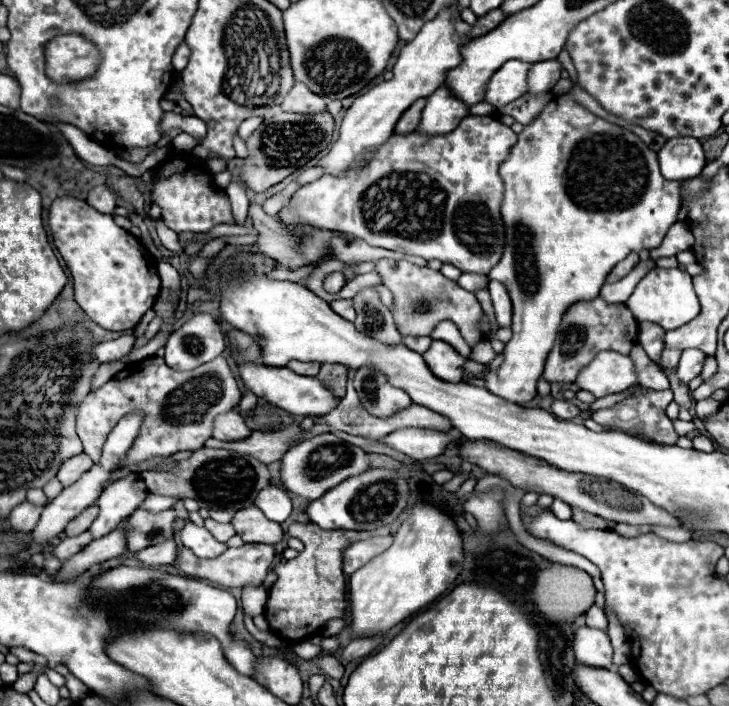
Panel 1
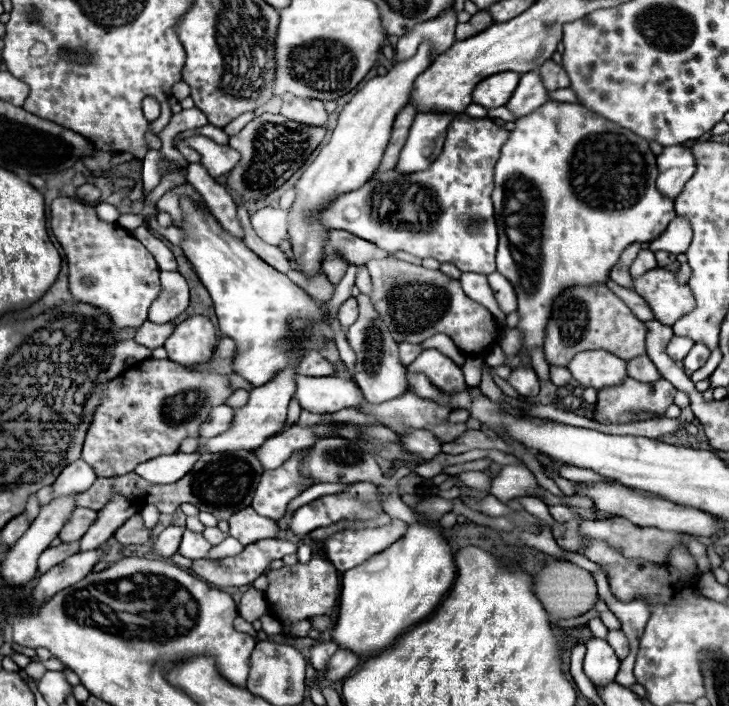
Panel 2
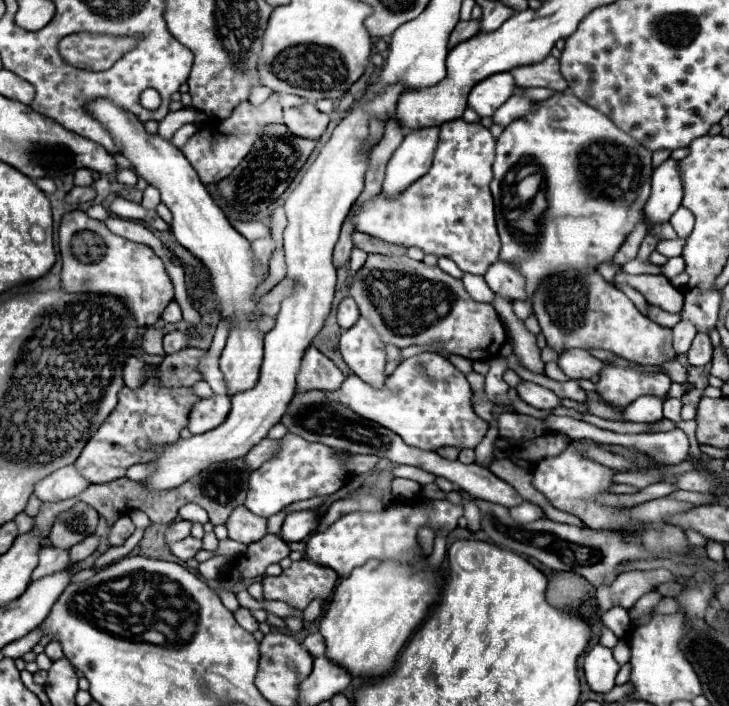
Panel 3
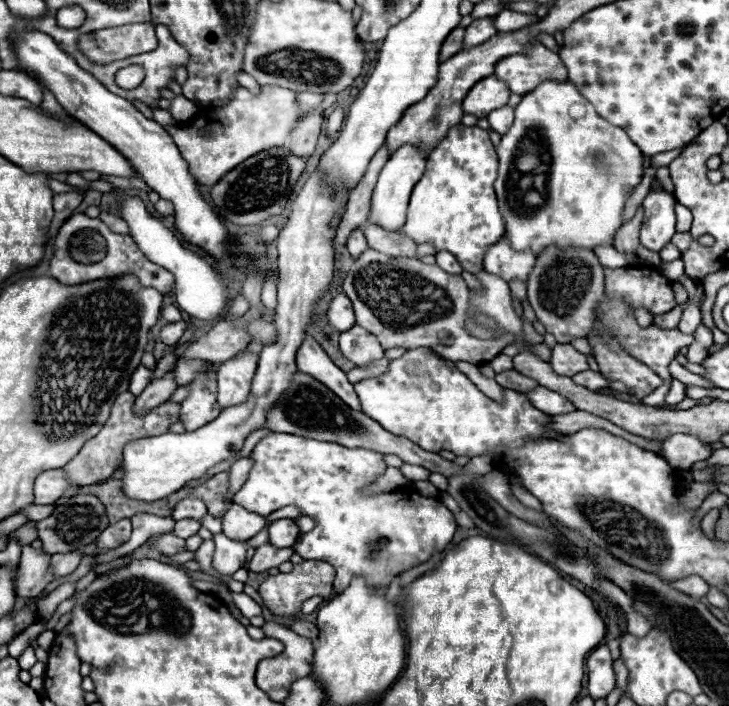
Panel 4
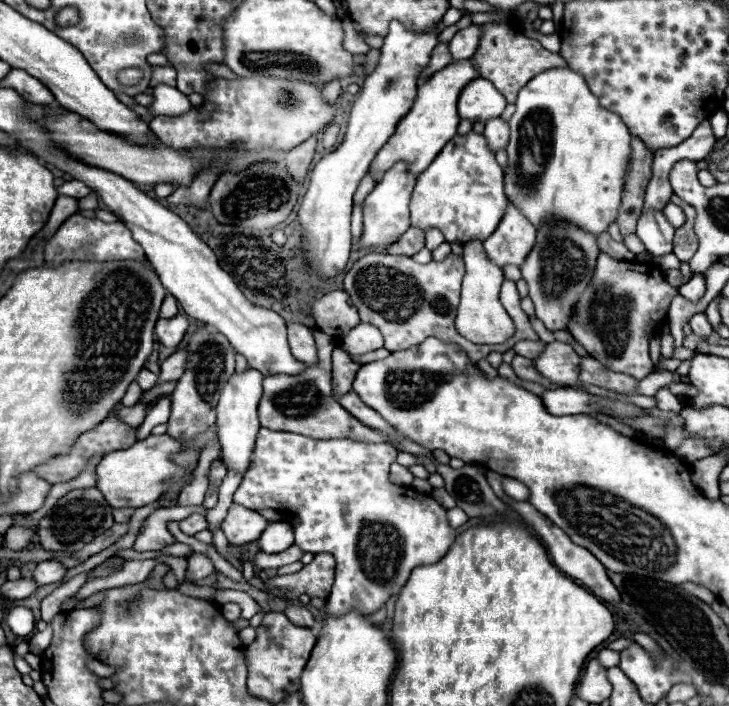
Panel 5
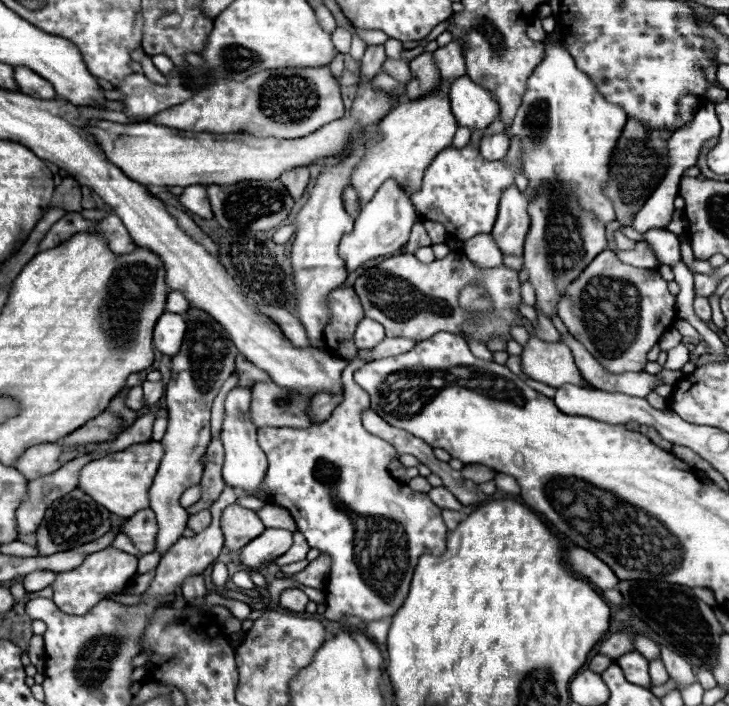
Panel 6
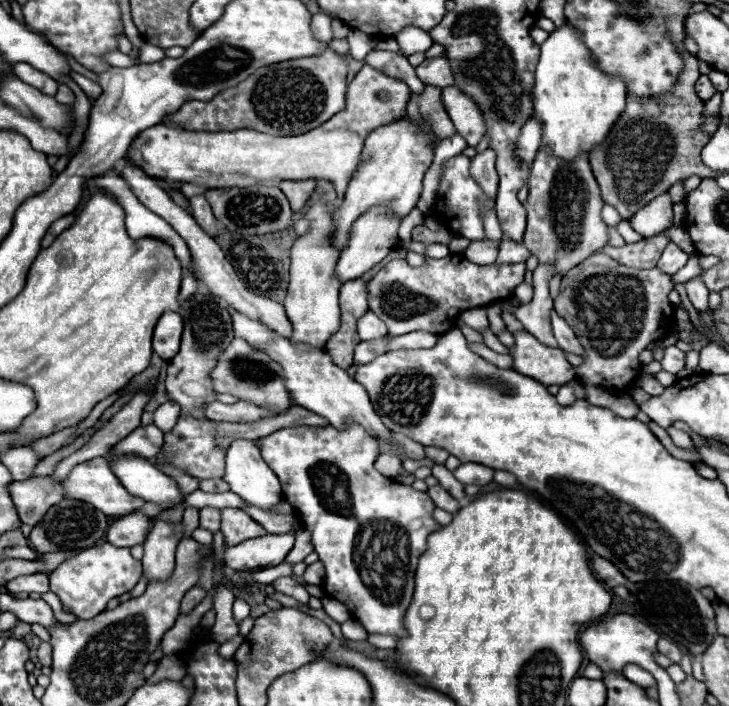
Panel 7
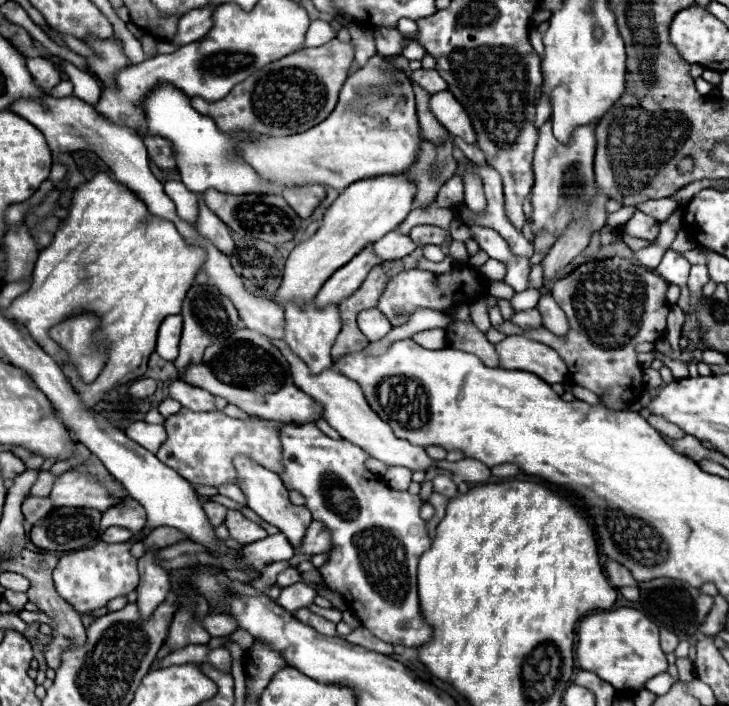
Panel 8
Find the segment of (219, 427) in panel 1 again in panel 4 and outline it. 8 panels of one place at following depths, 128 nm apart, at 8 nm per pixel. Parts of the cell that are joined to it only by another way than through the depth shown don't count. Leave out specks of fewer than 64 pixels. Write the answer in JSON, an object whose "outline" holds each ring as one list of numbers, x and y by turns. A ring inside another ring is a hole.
{"outline":[[212,364,212,374,200,374,190,382,190,396,182,402,180,408,180,422,186,426,186,430,206,426,222,412,216,392,216,368,218,366]]}

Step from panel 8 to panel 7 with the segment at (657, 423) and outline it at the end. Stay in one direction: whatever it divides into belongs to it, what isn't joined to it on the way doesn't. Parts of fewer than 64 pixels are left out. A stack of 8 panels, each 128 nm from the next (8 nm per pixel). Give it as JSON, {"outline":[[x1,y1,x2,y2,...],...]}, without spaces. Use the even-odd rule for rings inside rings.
{"outline":[[666,428,666,432,670,434,670,438,674,440,674,444,678,446,678,448,682,448,682,450,694,450,694,444,692,444,692,440,690,440,690,436,686,434,686,432,682,432,682,430,676,430,676,428]]}

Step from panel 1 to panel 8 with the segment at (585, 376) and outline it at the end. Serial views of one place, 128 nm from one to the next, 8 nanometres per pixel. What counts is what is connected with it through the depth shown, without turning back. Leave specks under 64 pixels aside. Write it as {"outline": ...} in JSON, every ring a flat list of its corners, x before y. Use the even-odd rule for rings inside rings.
{"outline":[[522,334,504,338,496,344,496,350,500,354,500,368,504,370,534,372,548,384,564,382,568,376,566,362,558,356,556,350]]}

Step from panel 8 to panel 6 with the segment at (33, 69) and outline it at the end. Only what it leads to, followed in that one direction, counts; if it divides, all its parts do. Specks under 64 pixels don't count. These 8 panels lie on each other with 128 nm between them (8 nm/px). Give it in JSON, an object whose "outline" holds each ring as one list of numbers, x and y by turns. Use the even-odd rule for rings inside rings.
{"outline":[[24,66,14,68,14,78,16,78,16,84,20,86,20,92,24,92,24,94,30,94,30,96,42,98,42,100,56,98,52,84,44,82,44,78,40,78,38,74,32,74,32,70,28,70]]}

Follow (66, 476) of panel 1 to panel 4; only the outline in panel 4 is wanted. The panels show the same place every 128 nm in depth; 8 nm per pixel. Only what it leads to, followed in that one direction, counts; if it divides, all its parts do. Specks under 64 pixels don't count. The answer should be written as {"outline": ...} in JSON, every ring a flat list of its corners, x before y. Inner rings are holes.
{"outline":[[48,470,40,474,34,482,34,504,54,504,58,498,64,496,64,492,72,486,68,478,64,478,64,470]]}

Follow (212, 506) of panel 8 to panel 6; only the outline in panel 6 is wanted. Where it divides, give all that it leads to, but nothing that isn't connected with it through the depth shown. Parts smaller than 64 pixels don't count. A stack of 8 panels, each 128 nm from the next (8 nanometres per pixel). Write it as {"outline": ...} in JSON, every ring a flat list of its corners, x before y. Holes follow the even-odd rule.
{"outline":[[202,510,202,512,192,514,192,516,188,518,188,528,194,530,194,532,202,532,202,530,210,524,210,520,212,520,210,512,208,512,208,510]]}

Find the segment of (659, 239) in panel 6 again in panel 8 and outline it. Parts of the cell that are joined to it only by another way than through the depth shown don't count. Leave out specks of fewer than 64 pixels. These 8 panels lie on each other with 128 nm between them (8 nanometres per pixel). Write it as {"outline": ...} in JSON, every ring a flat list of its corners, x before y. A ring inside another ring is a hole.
{"outline":[[668,250,660,262,660,266,656,268,656,272,666,278,670,284,678,284,678,286,686,286,688,280,688,272,690,272,690,262,674,250]]}

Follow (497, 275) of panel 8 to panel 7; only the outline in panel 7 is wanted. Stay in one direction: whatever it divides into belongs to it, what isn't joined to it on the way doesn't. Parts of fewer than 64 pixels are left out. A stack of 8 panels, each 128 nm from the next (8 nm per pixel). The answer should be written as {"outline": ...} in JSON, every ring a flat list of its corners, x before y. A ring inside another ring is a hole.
{"outline":[[492,148,476,154,472,158,472,166,470,166,470,174,472,178,484,186,484,192,490,198,496,198,496,188,498,188,498,174,494,170,494,162,496,162,496,152],[506,236,502,238,496,264,516,264,516,262,526,262,528,258,530,258,530,252,524,248,524,244,512,242]]}

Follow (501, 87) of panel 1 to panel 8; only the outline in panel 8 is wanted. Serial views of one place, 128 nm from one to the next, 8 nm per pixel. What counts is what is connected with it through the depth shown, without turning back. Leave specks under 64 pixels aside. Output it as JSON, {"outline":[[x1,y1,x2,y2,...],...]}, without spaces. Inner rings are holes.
{"outline":[[444,90,444,94,432,94,430,110,448,132,464,138,468,144,476,144,476,132,472,130,468,112,460,106,460,102,456,102,456,98,452,98,448,90]]}

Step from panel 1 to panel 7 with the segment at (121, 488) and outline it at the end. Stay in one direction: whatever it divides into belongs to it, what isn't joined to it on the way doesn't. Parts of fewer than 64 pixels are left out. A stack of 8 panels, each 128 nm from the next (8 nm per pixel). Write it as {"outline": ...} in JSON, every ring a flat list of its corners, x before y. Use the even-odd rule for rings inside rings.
{"outline":[[30,574,30,576,22,576,22,578,14,578,12,582,6,584,6,588,14,594,18,592,38,592,44,594,48,592,48,576,46,574]]}

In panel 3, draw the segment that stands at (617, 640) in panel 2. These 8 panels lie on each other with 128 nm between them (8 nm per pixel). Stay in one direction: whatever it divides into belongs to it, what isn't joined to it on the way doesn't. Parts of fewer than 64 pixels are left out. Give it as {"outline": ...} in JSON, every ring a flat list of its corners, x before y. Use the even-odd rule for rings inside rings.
{"outline":[[620,638,618,646,614,646,612,650,614,650,614,658,616,658,618,664,626,664,630,660,630,648,628,648,626,638]]}

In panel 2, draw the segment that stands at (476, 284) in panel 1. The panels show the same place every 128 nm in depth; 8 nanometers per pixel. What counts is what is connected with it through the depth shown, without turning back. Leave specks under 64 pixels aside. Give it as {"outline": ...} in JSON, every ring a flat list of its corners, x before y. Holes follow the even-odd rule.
{"outline":[[464,272,464,274,460,276,460,284,462,284,464,292,466,292,472,300,478,300,480,304,484,304,490,312,494,312,496,316,500,316,500,318,498,318,500,322,504,322,506,316,500,312,500,308,498,308,498,304,496,304,496,300,494,300,494,292,492,292,492,288,490,288,484,274]]}

